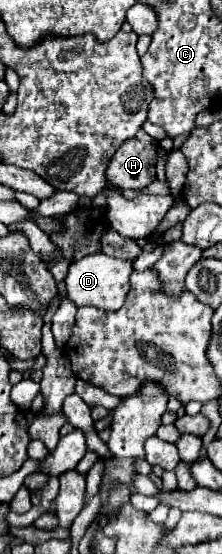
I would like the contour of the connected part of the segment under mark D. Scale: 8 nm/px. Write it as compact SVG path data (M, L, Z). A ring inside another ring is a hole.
M94 253L70 263L64 283L76 307L88 305L102 311L118 311L124 305L126 293L130 289L130 273L132 273L132 261L108 257L106 253Z

